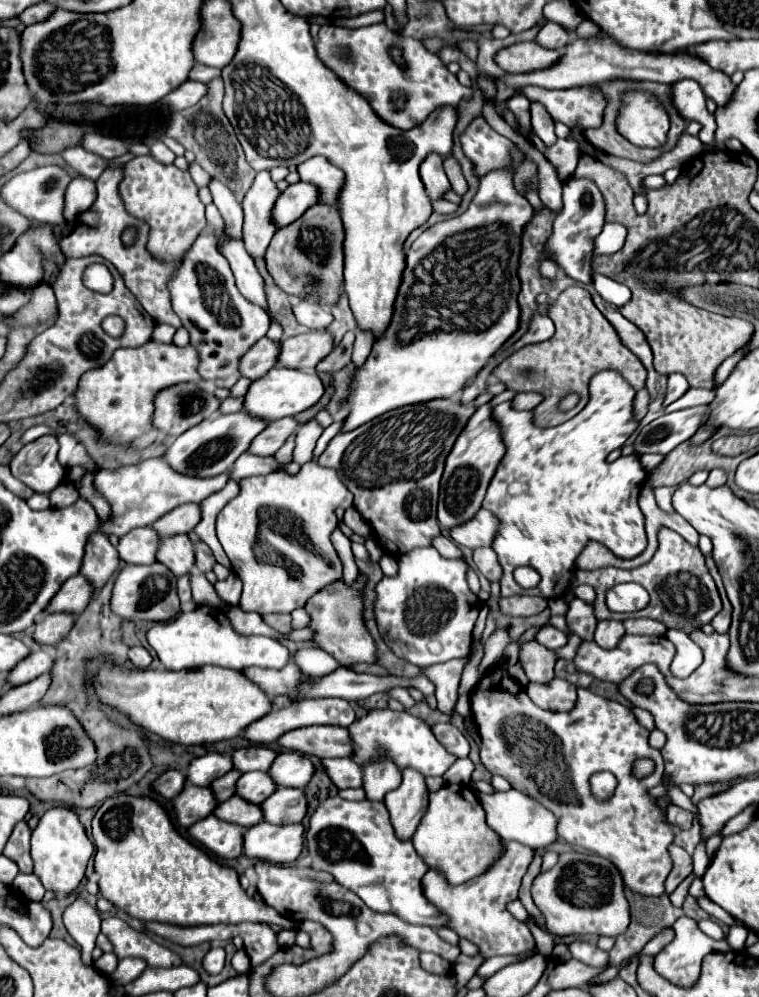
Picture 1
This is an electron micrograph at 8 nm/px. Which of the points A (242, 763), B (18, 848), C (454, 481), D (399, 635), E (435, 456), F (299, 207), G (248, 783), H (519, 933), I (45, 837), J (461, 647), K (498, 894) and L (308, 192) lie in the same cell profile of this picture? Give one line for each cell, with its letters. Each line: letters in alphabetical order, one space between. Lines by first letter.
A
B
C
D J
E
F L
G
H K
I

